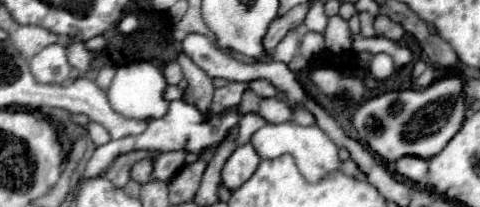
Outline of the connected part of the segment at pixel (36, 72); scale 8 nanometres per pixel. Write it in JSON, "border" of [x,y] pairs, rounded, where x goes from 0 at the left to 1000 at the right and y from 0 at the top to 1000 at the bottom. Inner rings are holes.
{"border":[[[115,208],[60,285],[60,333],[81,401],[135,401],[144,382],[148,314],[135,237]]]}

